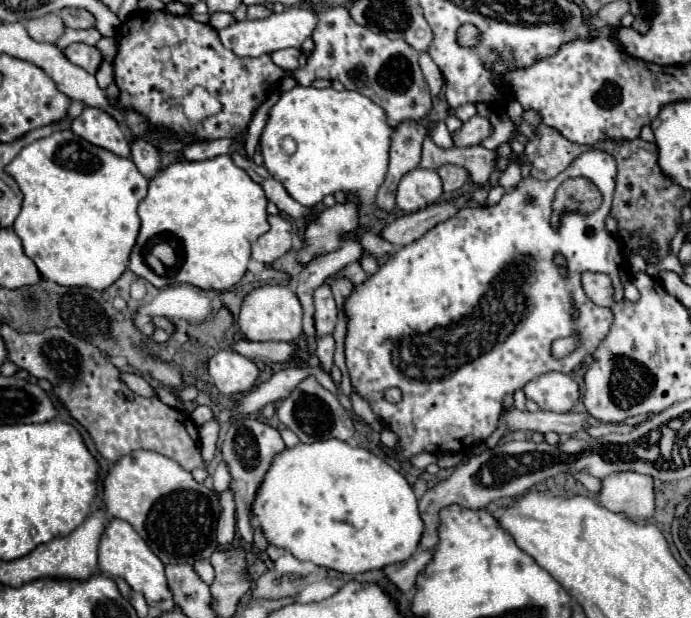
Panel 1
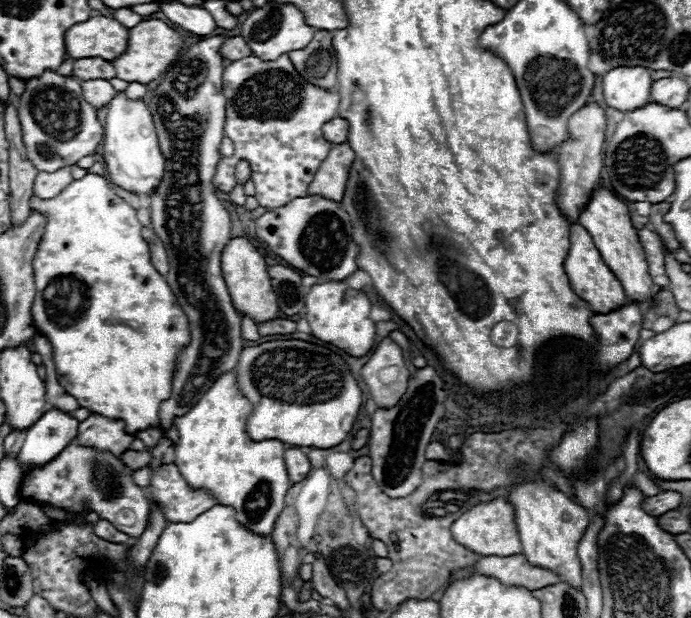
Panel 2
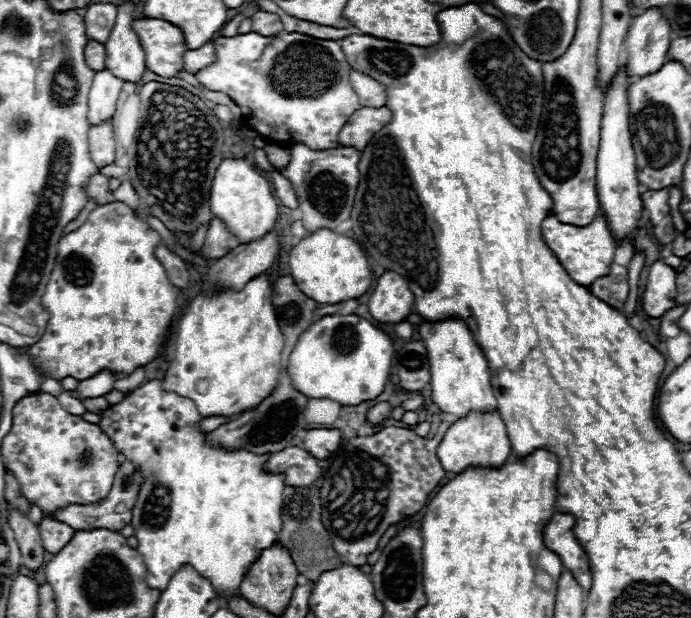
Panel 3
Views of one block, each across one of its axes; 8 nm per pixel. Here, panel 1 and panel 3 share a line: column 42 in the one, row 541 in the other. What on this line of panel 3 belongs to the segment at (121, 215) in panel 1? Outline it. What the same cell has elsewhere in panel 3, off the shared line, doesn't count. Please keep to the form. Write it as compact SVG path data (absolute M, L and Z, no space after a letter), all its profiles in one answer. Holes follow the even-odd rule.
M150 380L126 394L124 402L102 412L102 420L98 424L110 436L114 446L144 474L144 484L132 510L132 526L134 536L138 538L136 550L148 568L146 582L150 588L162 592L170 578L188 564L202 578L210 580L218 598L228 600L232 596L240 596L240 584L248 568L266 548L278 542L278 534L282 530L284 474L262 472L262 464L270 454L256 456L246 450L224 452L220 448L204 446L204 434L198 430L202 416L194 402L178 398L172 392L164 392L160 382L162 380Z

